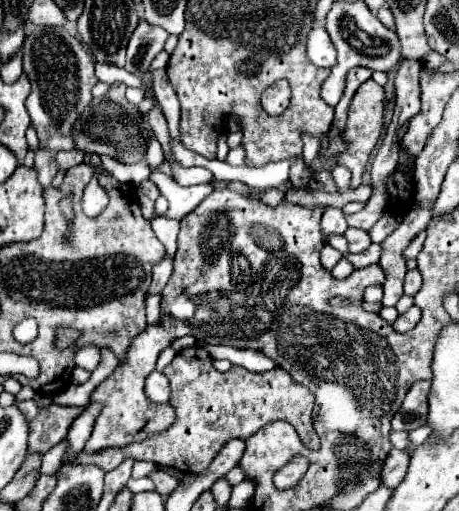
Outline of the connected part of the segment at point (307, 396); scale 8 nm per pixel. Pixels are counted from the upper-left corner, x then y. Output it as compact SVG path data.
M190 347L176 353L174 361L164 369L164 375L170 381L172 397L170 405L176 409L174 425L162 435L152 435L142 443L132 443L114 451L102 451L102 455L78 455L74 463L94 463L104 471L116 469L124 459L142 459L152 461L158 467L174 467L182 473L200 473L210 465L210 459L218 455L226 439L248 439L254 431L272 423L276 419L286 419L294 425L302 443L308 449L318 449L320 439L312 427L312 407L314 395L308 387L294 383L284 369L274 367L266 373L250 373L244 367L232 367L226 373L220 373L212 367L210 355L204 347Z

